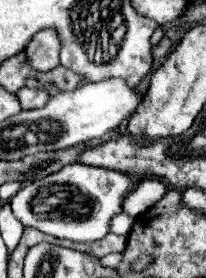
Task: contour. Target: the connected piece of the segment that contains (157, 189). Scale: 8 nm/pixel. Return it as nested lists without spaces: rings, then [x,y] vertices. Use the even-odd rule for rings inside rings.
[[[142,181],[138,189],[124,199],[124,213],[132,217],[146,213],[152,205],[156,205],[156,201],[160,201],[160,197],[164,197],[166,191],[168,187],[160,181]]]

